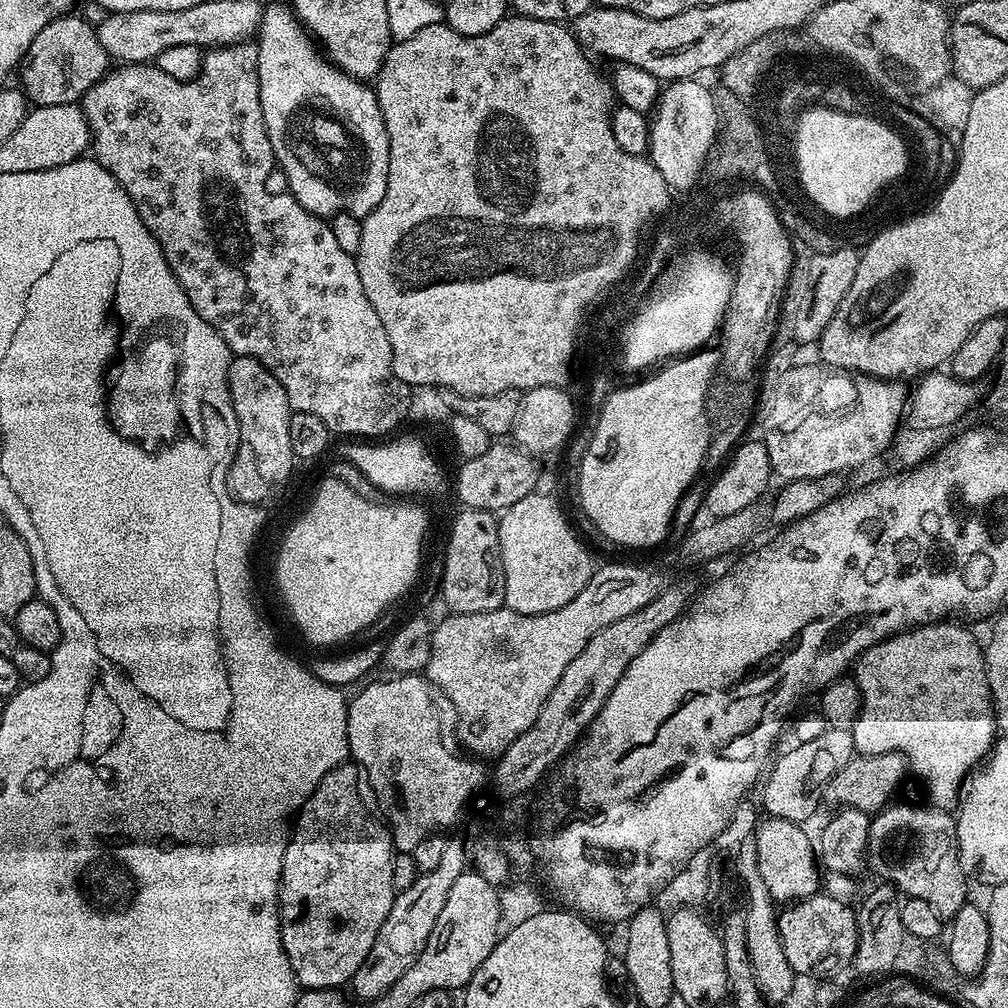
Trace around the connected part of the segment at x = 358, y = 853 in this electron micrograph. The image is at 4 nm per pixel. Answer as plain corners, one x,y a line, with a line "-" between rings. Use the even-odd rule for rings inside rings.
345,762
339,764
334,770
330,770
326,774
326,778
322,778
322,782
318,782
314,794
310,794
310,798
306,798
306,802
301,806
288,837
286,854
282,858
282,874
280,875
280,937
282,938
282,946
286,950
286,958
290,958
290,966
296,975
297,985
304,990
313,988
340,990
351,981
352,976
362,966
362,962
366,962
366,954
370,954
370,950
374,946
374,938
378,938
378,930
382,930
382,922
386,922
386,914
390,914
390,906
397,896
394,878
391,877
392,859
394,857
392,844
394,845
394,840
390,835
389,829
383,823
380,825
360,805
360,784
362,788
362,772
355,763

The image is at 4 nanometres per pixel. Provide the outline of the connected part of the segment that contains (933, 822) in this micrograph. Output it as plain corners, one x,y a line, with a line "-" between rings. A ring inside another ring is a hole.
889,803
887,808
881,808
871,817
867,849
867,867
881,876
881,881
899,890
905,897
913,896
930,902
934,914
938,914
941,921
952,920
958,910
969,899
969,877
960,865
960,851
956,841
956,817
951,811
933,808
920,804

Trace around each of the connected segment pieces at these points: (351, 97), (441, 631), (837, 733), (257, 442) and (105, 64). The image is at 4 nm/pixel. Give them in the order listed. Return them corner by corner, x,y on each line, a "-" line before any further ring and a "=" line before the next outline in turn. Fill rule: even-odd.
287,3
268,4
264,10
264,16
260,19
260,31
255,41
258,50
258,90
260,101
264,111
264,121
268,127
268,137
275,163
284,171
284,180
287,191
310,214
324,218
324,206
328,202
334,204
334,200
326,200
328,196
310,196
310,180
326,184
330,190
342,194
342,198
356,198
356,204
342,204
336,206
334,218
341,214
363,218
382,202
388,185
388,171
390,170
390,142
386,134
386,122
384,111
378,106
378,98
375,91
367,83
361,82
322,55
314,43
311,35
303,24
296,18
295,12
-
326,122
329,134
321,136
316,128
322,128
-
352,135
360,139
360,149
355,146
=
604,564
595,569
592,577
586,582
586,586
582,586
582,590
578,590
578,594
574,594
574,598
570,598
570,602
566,602
566,606
558,606
558,610
550,610
546,614
518,614
510,607
499,608
498,610
490,610
486,614
448,614
445,620
438,623
432,630
432,649
430,650
430,660
426,669
426,679
437,693
440,692
456,707
456,712
460,715
460,728
464,731
464,740
468,743
468,748
473,757
484,758
480,756
491,756
497,758
503,754
512,742
520,734
522,734
529,726
538,718
539,711
542,710
543,703
550,697
551,690
557,685
559,678
566,671
566,666
582,653
582,648
598,634
603,627
610,626
612,622
617,622
620,618
626,618
628,614
634,614
635,611
642,610
644,606
650,602
654,602
654,598
658,596
662,589
666,587
666,579
660,572
655,572
652,568
643,568
640,564
=
828,728
819,738
796,744
789,752
782,753
780,757
777,755
776,765
774,760
763,781
765,813
797,822
810,819
815,814
816,807
821,807
824,788
830,778
834,778
834,774
838,774
838,770
842,770
842,766
846,766
853,755
852,734
846,728
=
233,356
228,367
228,389
234,406
234,414
238,418
238,430
240,431
240,445
236,447
236,456
232,459
232,465
228,471
228,491
236,499
244,504
257,506
267,505
267,500
272,500
280,492
280,487
288,480
292,472
294,457
290,450
290,418
292,407
288,405
286,390
282,390
282,382
249,356
=
65,14
42,26
38,38
30,42
24,59
18,65
19,87
33,105
83,101
88,91
110,71
110,57
98,38
96,28
76,15

